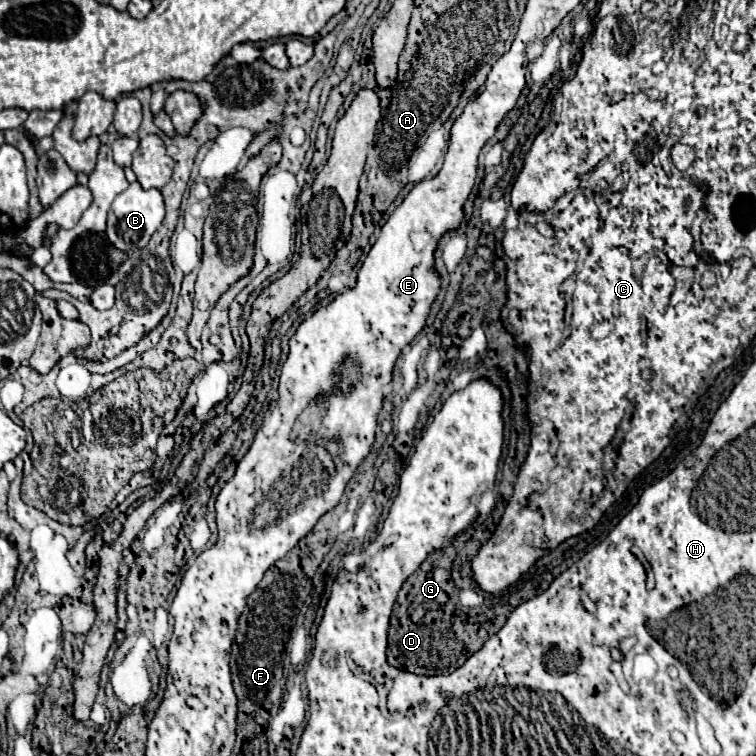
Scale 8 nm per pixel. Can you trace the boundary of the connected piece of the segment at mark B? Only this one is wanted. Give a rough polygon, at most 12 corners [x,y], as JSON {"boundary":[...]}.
{"boundary":[[138,182],[116,196],[108,238],[146,248],[164,220],[160,190]]}

